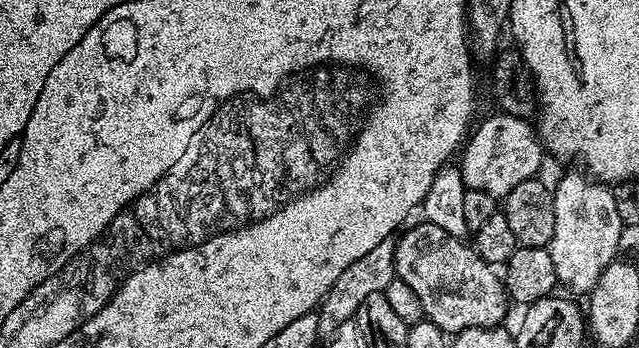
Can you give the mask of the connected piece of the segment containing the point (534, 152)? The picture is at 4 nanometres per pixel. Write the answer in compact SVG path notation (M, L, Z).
M496 114L489 116L481 125L478 123L472 129L471 135L466 139L459 152L459 167L462 180L470 192L486 192L498 198L504 198L519 182L527 182L538 175L543 157L543 145L535 135L535 128L529 120L520 120L518 116Z

